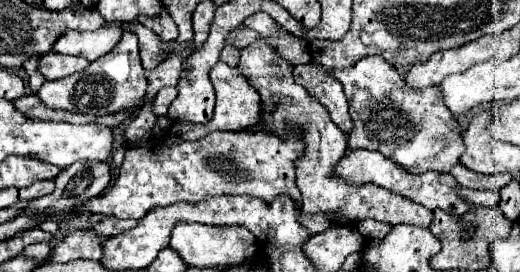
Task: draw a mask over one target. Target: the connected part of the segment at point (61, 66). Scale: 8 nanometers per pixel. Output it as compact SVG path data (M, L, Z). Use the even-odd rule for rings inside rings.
M44 54L40 56L40 64L38 70L44 76L44 80L58 80L76 72L82 72L84 68L88 68L88 60L84 58L76 58L76 56L64 56L64 54Z

